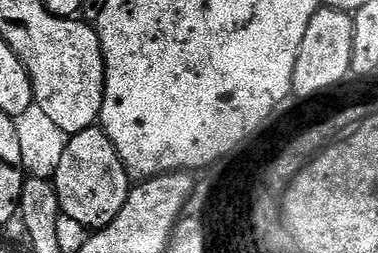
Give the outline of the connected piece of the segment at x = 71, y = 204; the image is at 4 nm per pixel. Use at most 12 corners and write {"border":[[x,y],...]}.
{"border":[[100,127],[70,136],[51,180],[62,214],[110,225],[131,188]]}

